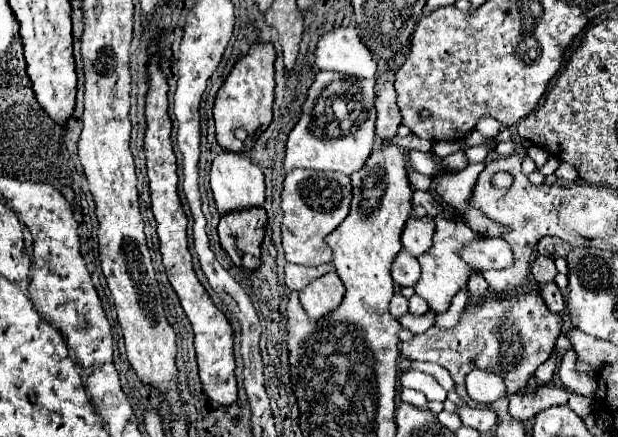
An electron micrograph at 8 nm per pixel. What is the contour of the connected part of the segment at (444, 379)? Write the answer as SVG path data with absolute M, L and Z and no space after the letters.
M412 361L411 368L432 375L447 392L455 390L454 382L449 372L440 365L430 362Z

